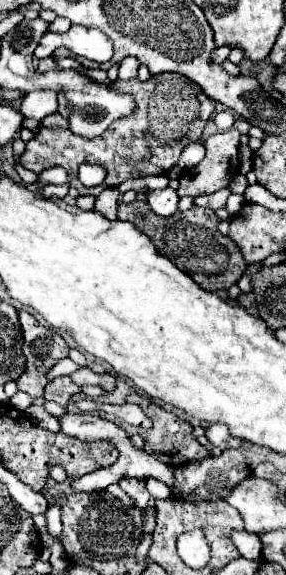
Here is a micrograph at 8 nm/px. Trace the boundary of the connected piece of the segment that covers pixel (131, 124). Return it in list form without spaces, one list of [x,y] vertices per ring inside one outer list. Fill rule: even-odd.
[[[162,73],[152,75],[146,83],[142,83],[138,79],[116,81],[114,83],[116,89],[128,91],[136,99],[136,111],[134,111],[134,115],[130,115],[122,121],[114,121],[106,129],[106,133],[102,133],[96,139],[84,139],[78,135],[72,135],[68,129],[68,121],[60,113],[48,115],[46,119],[42,119],[40,131],[26,143],[26,151],[20,159],[22,167],[26,167],[34,173],[42,173],[44,169],[50,169],[50,167],[62,167],[68,173],[70,185],[76,187],[80,191],[80,195],[100,195],[100,191],[104,191],[106,187],[118,187],[126,179],[138,179],[138,177],[166,173],[168,169],[172,169],[178,163],[180,153],[186,145],[200,141],[206,121],[214,113],[214,101],[206,99],[204,91],[196,85],[194,87],[194,111],[190,111],[190,119],[186,119],[186,135],[182,135],[182,139],[178,139],[178,135],[174,135],[174,139],[166,139],[166,135],[154,135],[154,131],[150,131],[150,95],[154,95],[154,87],[158,87],[158,79],[162,79]],[[162,147],[166,147],[166,151],[162,151]],[[82,163],[102,165],[106,169],[104,183],[90,187],[90,189],[84,187],[76,177],[78,167]]]

